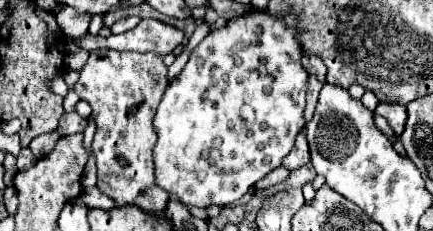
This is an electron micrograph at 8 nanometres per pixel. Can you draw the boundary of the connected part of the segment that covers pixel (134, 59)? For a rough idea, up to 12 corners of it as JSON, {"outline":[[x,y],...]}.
{"outline":[[96,49],[74,85],[96,115],[96,187],[160,213],[160,55]]}

